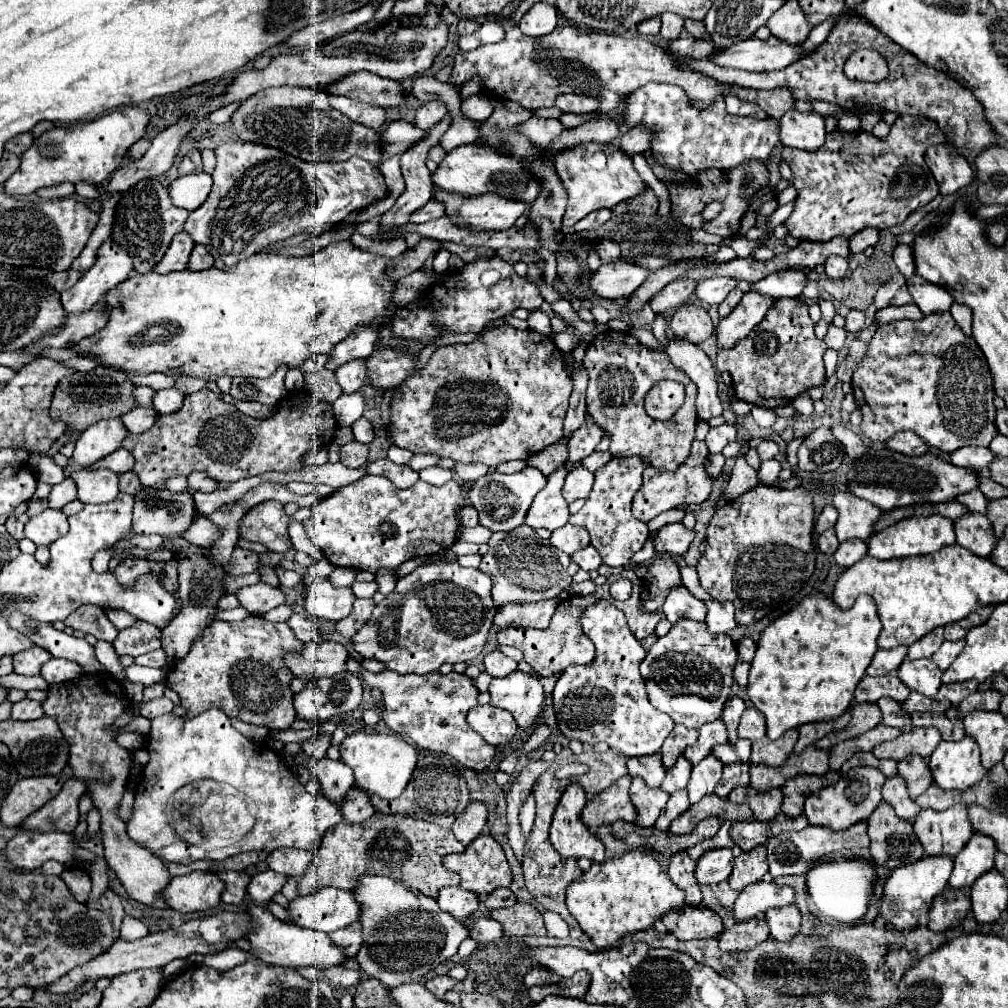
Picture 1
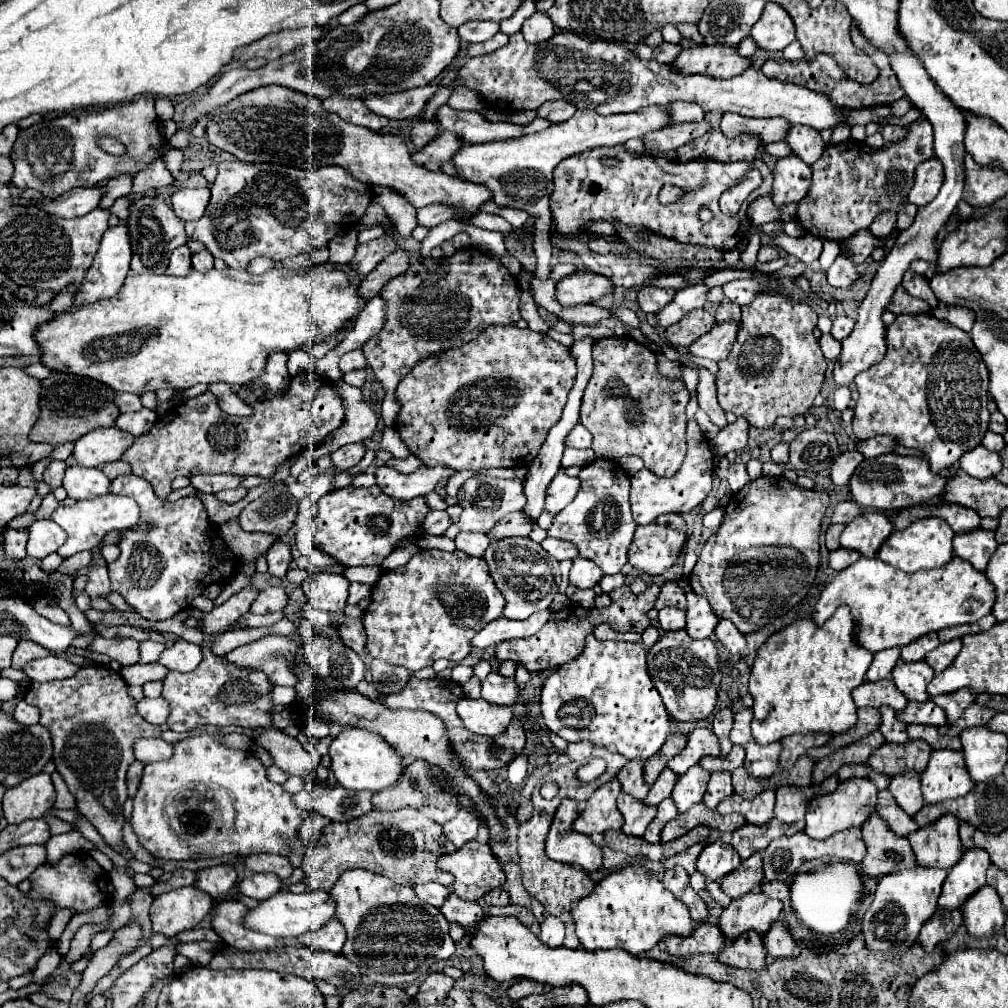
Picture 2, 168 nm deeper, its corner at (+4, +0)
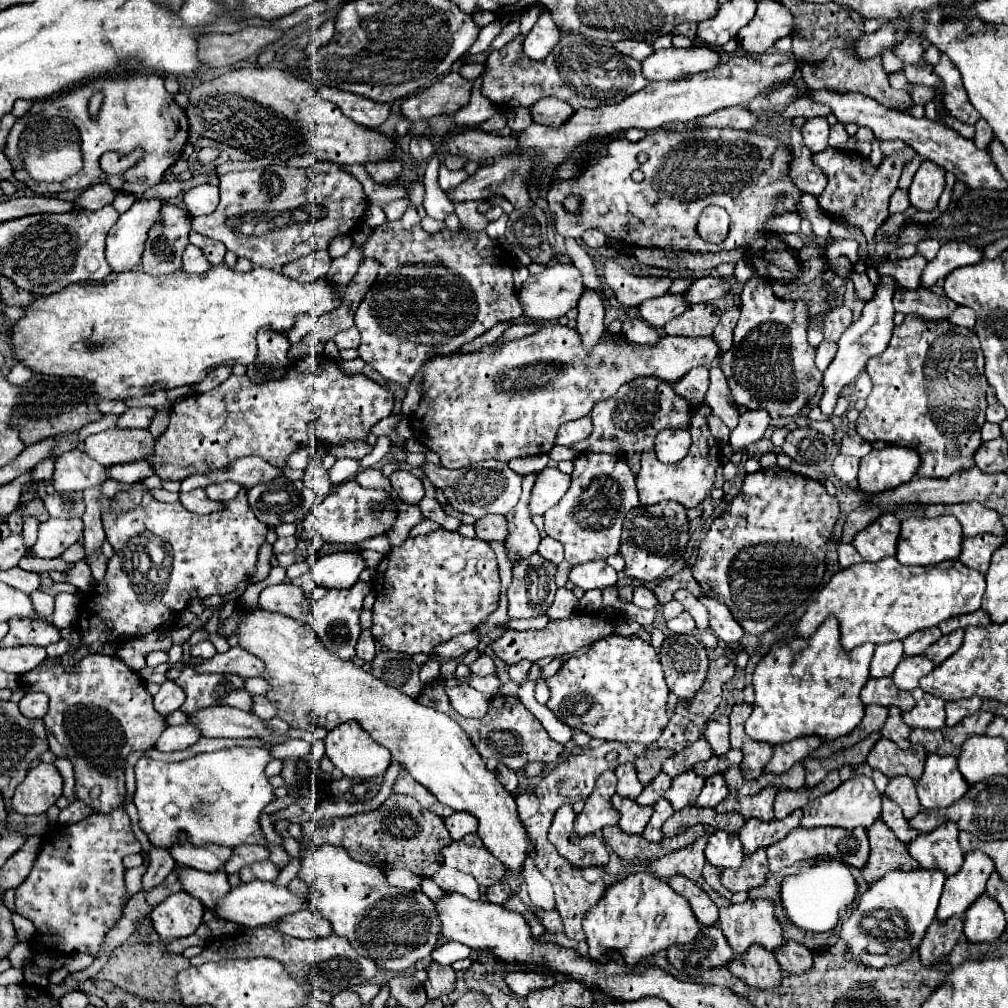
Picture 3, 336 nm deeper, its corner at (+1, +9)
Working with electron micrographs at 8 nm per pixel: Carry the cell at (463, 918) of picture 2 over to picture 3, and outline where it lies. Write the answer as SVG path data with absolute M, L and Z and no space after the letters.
M443 866L437 874L433 874L433 880L445 892L457 892L457 894L463 894L463 896L467 896L471 900L479 900L481 898L481 892L479 892L479 886L475 884L475 878L459 872L459 870Z

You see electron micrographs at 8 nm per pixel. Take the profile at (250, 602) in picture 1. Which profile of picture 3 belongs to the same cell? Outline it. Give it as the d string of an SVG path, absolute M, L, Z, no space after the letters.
M275 584L259 594L259 608L267 612L287 614L291 618L311 612L311 602L295 584Z

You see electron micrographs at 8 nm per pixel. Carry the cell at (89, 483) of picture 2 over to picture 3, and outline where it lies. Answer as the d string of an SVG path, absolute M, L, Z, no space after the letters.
M79 448L75 452L67 452L55 460L55 476L53 486L57 492L85 490L99 486L107 480L107 468L91 458Z

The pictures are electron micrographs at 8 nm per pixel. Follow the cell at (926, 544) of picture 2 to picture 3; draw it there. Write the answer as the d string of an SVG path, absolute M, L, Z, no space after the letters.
M955 516L939 518L907 518L901 522L901 532L897 540L897 560L907 566L931 566L943 560L959 558L963 542L963 532Z

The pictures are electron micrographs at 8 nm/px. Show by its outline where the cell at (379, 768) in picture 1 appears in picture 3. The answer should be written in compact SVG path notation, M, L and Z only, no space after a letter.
M355 720L351 722L343 722L337 728L333 728L327 736L325 736L325 746L327 746L327 756L329 760L335 764L335 768L347 776L347 778L375 778L375 776L383 776L391 764L391 752L381 746L379 742L375 742L371 738L369 732L365 732Z

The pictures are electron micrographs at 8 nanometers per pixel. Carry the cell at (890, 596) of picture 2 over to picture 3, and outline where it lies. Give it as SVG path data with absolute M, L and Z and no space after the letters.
M883 558L879 562L861 562L839 570L829 584L817 594L813 604L803 614L797 632L811 636L823 620L833 614L841 626L841 644L853 650L859 644L885 644L905 640L909 634L937 626L939 622L975 612L981 608L985 594L985 576L967 568L959 560L943 560L935 568L903 568L899 560Z

